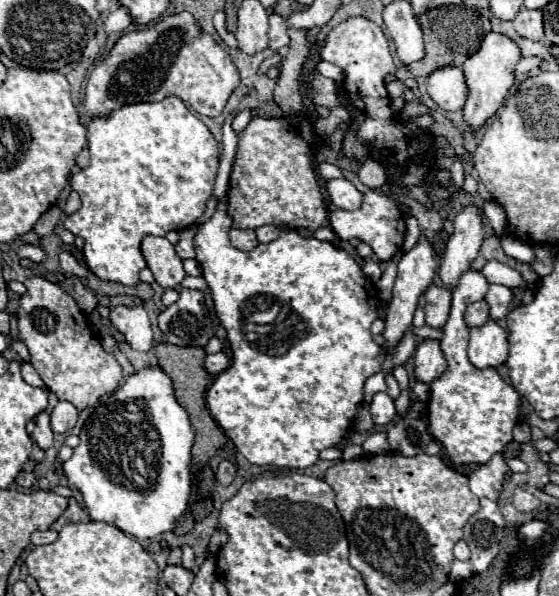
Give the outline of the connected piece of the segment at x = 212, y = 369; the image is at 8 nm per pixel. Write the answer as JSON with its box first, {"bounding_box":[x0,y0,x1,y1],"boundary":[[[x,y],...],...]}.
{"bounding_box":[204,352,228,376],"boundary":[[[224,352],[208,354],[208,356],[206,356],[206,360],[204,360],[204,368],[206,368],[212,376],[216,376],[216,374],[220,374],[222,370],[226,370],[226,368],[228,368],[228,356],[226,356]]]}

